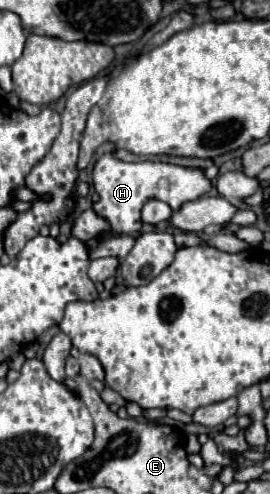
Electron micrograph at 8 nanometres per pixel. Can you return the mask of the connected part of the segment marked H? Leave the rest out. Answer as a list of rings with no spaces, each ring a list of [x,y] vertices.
[[[103,155],[93,169],[93,189],[99,195],[99,201],[93,203],[93,211],[109,221],[113,235],[137,233],[143,227],[141,209],[145,201],[149,199],[165,201],[173,211],[177,211],[183,203],[195,201],[201,195],[209,193],[211,187],[213,187],[211,179],[207,179],[203,169],[197,167],[181,167],[161,161],[125,163],[113,155]]]

